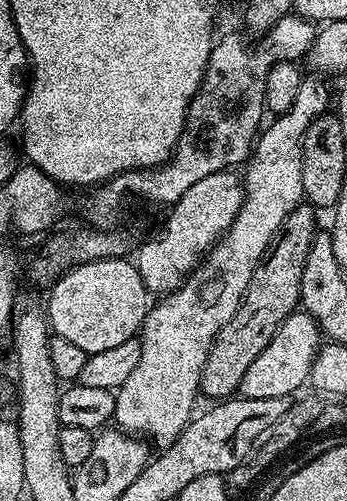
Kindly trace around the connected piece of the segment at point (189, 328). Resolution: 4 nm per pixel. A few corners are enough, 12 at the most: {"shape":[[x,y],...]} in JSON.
{"shape":[[305,78],[259,132],[244,202],[178,290],[149,306],[114,423],[163,449],[193,418],[216,334],[301,206]]}

